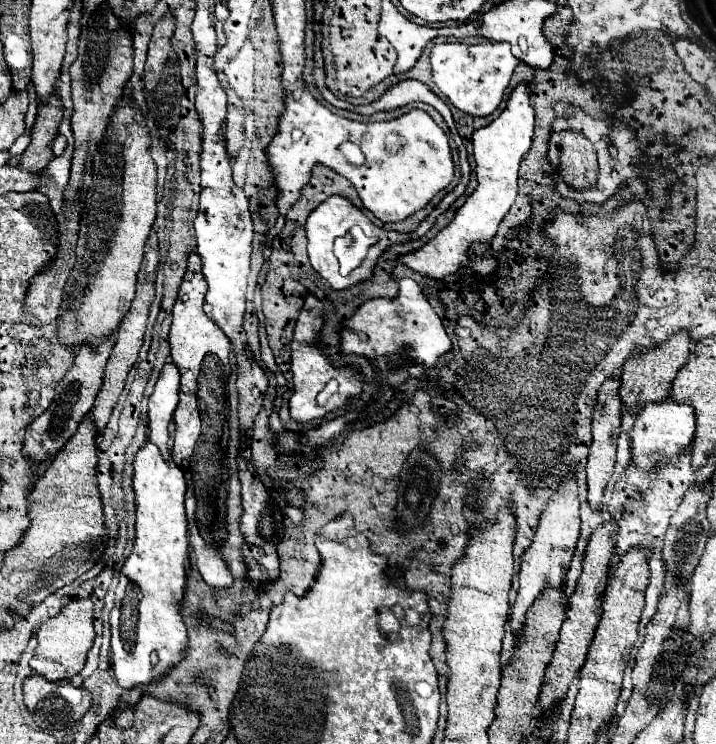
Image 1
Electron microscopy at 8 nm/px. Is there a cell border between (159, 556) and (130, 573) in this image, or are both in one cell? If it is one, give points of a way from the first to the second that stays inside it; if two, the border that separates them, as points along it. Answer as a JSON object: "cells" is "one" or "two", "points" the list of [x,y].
{"cells":"one","points":[[152,554],[140,564],[133,567]]}

